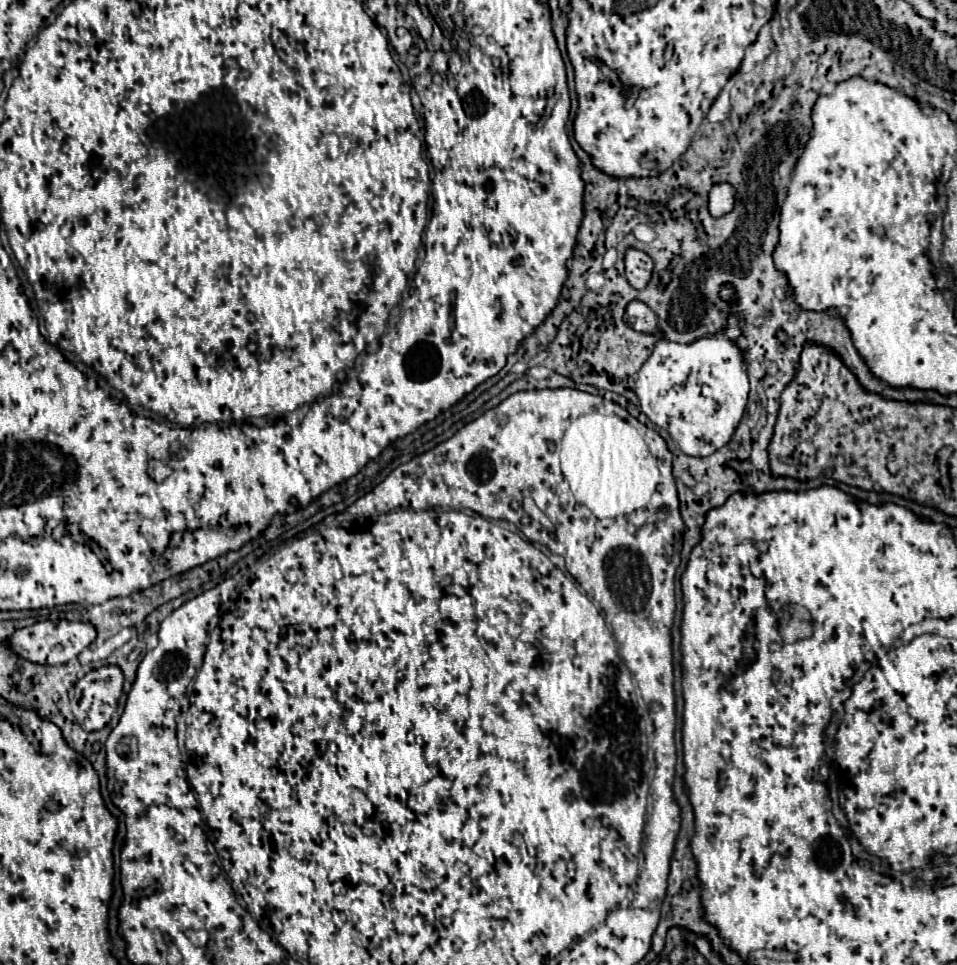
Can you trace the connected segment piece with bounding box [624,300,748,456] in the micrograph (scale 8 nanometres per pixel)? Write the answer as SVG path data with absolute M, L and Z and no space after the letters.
M638 300L630 302L626 308L626 314L624 314L624 320L636 332L658 336L652 356L642 364L642 368L638 370L638 376L636 376L636 396L640 400L642 412L648 416L650 422L668 430L672 440L688 456L710 456L712 452L720 450L732 438L732 434L744 414L746 398L748 398L746 364L742 358L742 352L734 346L734 338L740 334L738 318L730 316L728 328L722 334L696 340L694 344L676 344L676 342L670 342L668 338L664 338L664 334L660 332L656 314L644 302L638 302Z

